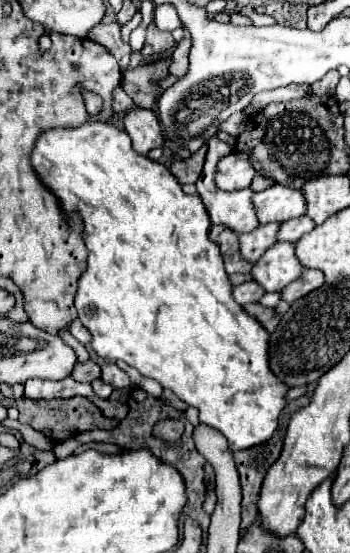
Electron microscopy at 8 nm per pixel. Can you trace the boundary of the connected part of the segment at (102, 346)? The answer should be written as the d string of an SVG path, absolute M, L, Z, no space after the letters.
M100 120L84 122L78 128L50 128L50 130L42 132L40 138L34 144L32 154L30 154L30 166L34 168L40 182L58 198L62 212L66 216L70 216L72 210L74 212L78 210L78 214L82 218L82 240L88 248L88 268L78 280L76 308L78 308L80 322L92 334L90 348L102 358L124 360L126 364L136 368L142 376L154 378L164 388L170 388L188 406L198 408L200 410L200 422L220 430L226 436L232 452L246 450L250 446L266 442L278 426L278 414L286 404L284 396L288 392L288 386L282 386L282 382L278 382L278 378L274 378L274 374L268 368L268 332L252 316L244 314L242 306L238 306L232 298L232 286L230 286L226 270L224 270L222 254L218 250L218 244L214 244L208 238L210 218L208 218L208 212L206 212L200 196L198 194L194 194L194 196L184 194L178 180L172 176L172 172L164 164L154 162L154 160L138 154L132 148L130 136L124 130L120 130L118 126L114 126L110 122L100 122Z

